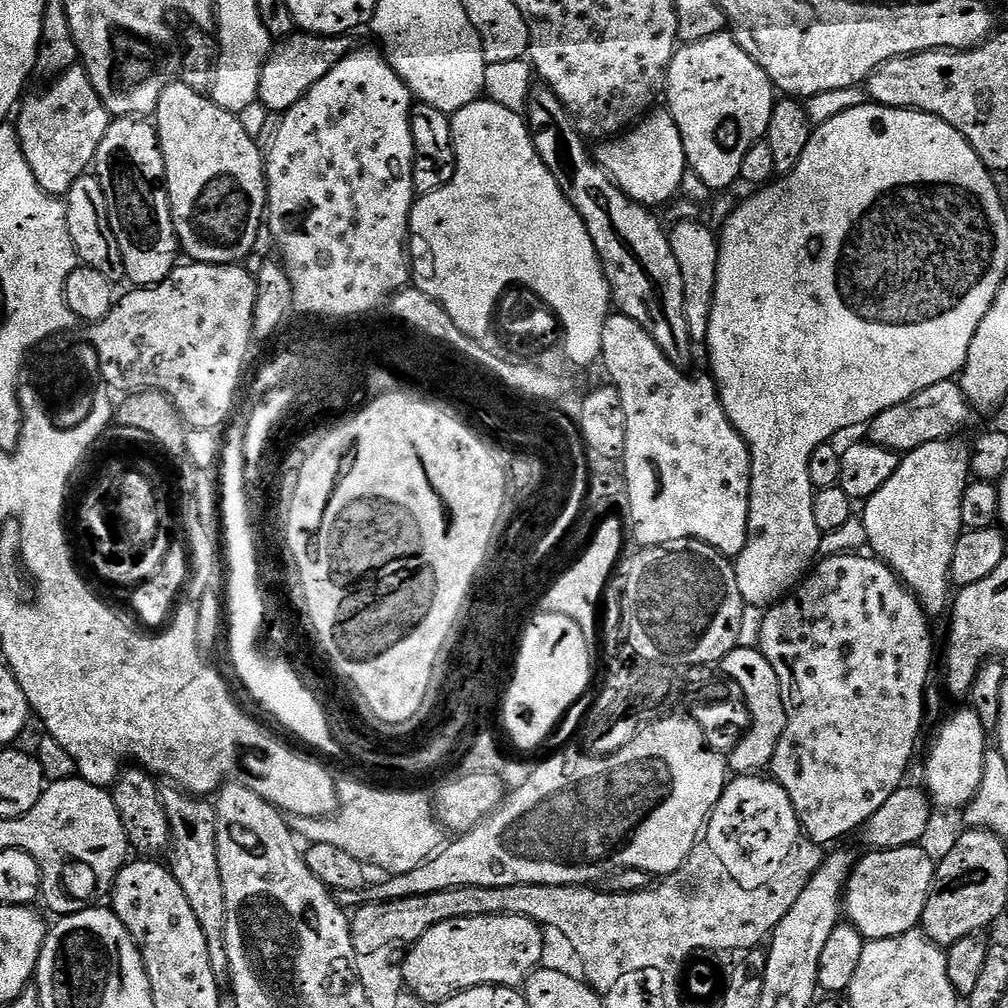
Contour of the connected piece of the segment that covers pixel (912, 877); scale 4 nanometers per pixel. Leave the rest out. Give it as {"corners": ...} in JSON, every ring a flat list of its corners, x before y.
{"corners":[[915,844,882,850,881,852,868,850,863,854,865,856,861,860,859,857,846,885,842,912,847,923,853,924,863,934,865,941,894,938,896,935,906,934,912,929,919,929,924,918,928,895,936,877,937,861,934,856,932,860,931,854,924,849,924,846]]}

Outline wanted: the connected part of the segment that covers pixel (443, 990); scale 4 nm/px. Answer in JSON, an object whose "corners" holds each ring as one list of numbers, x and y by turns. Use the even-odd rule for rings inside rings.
{"corners":[[525,916,456,917,430,926,418,942,407,949,408,957,402,960,404,985,409,993,417,996,427,1006,439,1006,444,1000,471,988,519,989,529,974,541,967,544,956,545,929]]}

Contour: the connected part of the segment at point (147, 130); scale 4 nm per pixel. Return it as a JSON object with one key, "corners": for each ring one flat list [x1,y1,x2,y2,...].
{"corners":[[138,116,115,117,106,130,106,138,102,138,102,146,98,146,94,174,99,178,102,190,106,190,110,230,113,240,120,247,127,283,137,288,152,288,162,283,177,267,178,241,168,201,168,188,164,185,164,159,155,123]]}

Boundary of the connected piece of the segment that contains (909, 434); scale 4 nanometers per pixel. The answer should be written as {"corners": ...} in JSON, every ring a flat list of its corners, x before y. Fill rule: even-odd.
{"corners":[[955,379,943,380,934,386,926,386,914,398,906,398,898,406,890,406,890,410,882,410,867,425,867,439,871,443,888,448,892,452,907,454,918,450,918,446,926,446,926,442,950,440,961,435,960,431,972,420,974,409,964,397,964,390]]}

